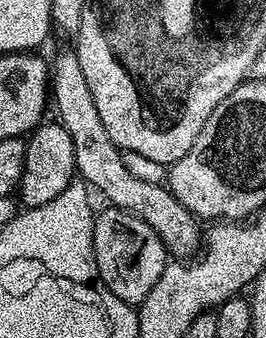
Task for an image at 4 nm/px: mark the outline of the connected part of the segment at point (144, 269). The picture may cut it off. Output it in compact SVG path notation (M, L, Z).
M109 206L95 216L92 224L92 236L94 237L94 257L96 258L96 273L99 282L114 297L118 297L123 303L138 305L154 289L154 283L158 277L162 277L162 269L170 261L164 242L138 217L130 213L120 211L116 207Z

